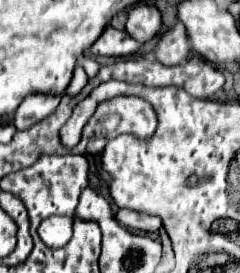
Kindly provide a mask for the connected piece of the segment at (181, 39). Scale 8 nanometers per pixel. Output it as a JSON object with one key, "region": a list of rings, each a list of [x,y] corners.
{"region":[[[178,23],[176,27],[168,29],[162,35],[160,43],[156,45],[154,55],[164,65],[180,65],[180,63],[186,63],[190,59],[190,55],[192,55],[190,39],[186,37],[186,27],[182,23]]]}

